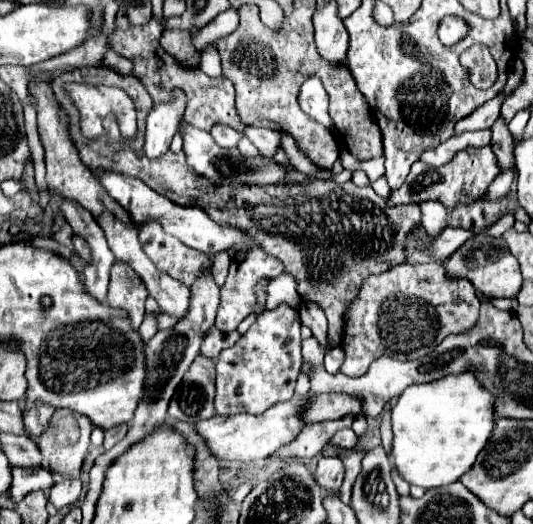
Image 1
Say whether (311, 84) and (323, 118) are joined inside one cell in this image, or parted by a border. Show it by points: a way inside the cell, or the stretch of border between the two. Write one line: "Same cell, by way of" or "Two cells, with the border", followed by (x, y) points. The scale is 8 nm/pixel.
Same cell, by way of (318, 101)

